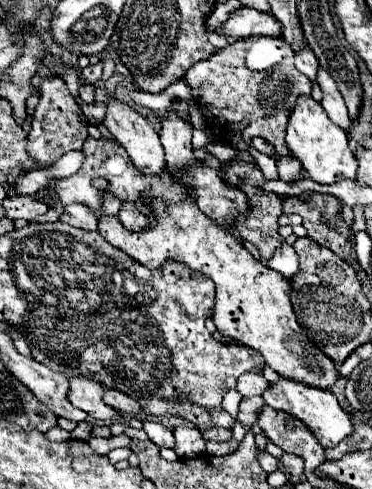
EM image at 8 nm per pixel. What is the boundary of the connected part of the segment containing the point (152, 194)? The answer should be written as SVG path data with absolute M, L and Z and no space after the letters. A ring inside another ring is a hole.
M88 139L92 153L86 153L82 169L56 183L54 191L64 205L84 203L90 209L100 211L102 193L112 193L120 201L144 201L154 209L158 217L152 229L142 233L132 233L118 223L118 217L102 217L98 223L98 233L102 233L108 243L126 251L134 261L144 267L164 267L164 261L180 261L188 269L198 271L210 277L216 285L216 301L214 301L214 323L216 329L230 339L236 339L244 347L258 351L266 365L272 367L284 379L300 381L318 389L332 389L338 381L340 373L330 357L326 357L304 333L300 323L296 321L292 303L290 303L290 281L268 265L256 261L240 241L230 231L218 231L210 219L198 211L196 203L184 197L184 189L170 179L168 173L164 177L148 177L142 175L132 163L126 151L118 147L116 141L108 139ZM94 179L106 179L110 185L106 189L96 189L92 185ZM146 193L148 199L142 197Z

